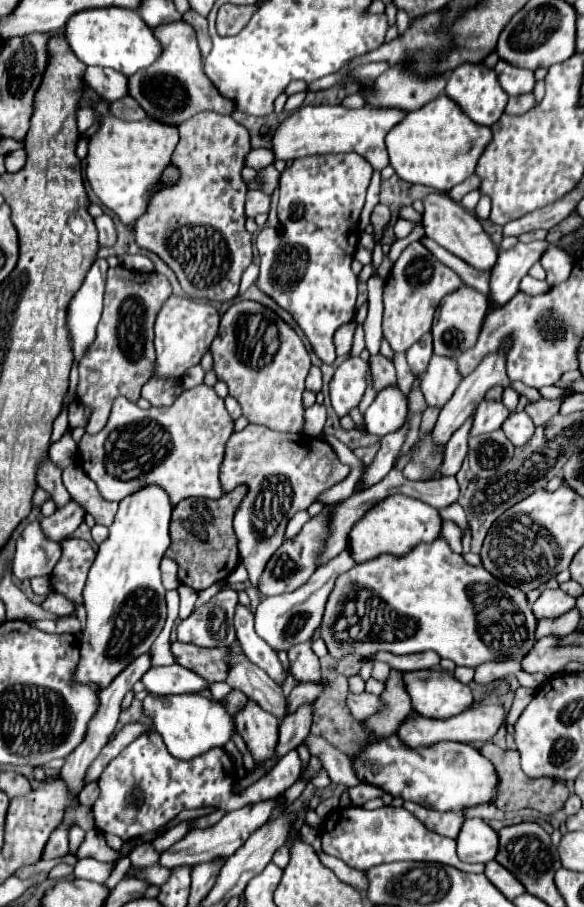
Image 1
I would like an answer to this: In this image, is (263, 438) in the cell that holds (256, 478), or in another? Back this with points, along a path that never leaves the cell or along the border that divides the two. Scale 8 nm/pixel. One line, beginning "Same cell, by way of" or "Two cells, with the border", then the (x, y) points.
Same cell, by way of (261, 459)

